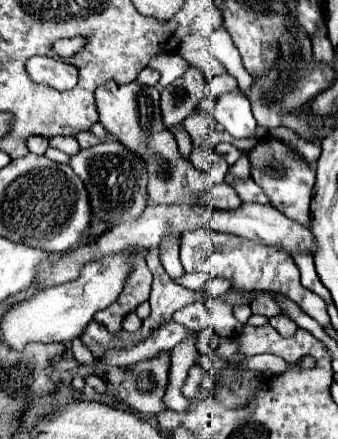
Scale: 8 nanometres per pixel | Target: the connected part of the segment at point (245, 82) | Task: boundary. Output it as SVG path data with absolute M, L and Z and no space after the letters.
M219 25L211 35L209 35L209 49L217 57L217 61L227 69L229 75L233 75L239 81L239 89L247 91L253 85L253 77L245 71L241 63L241 55L235 49L231 35L227 33L225 25Z

